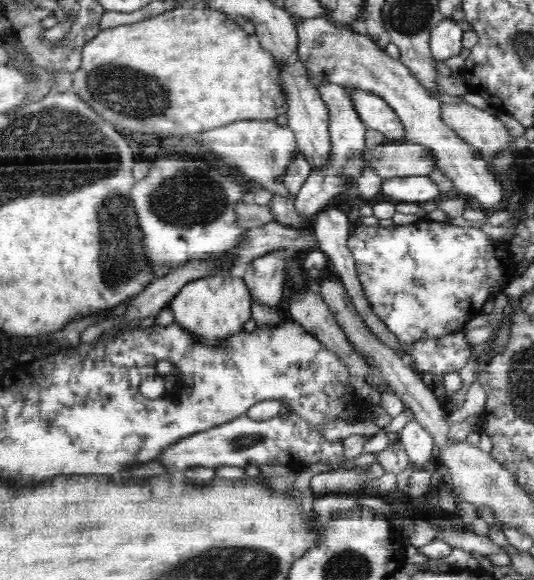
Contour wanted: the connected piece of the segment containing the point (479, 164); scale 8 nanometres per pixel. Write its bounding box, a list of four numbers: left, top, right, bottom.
[293,17,504,207]

